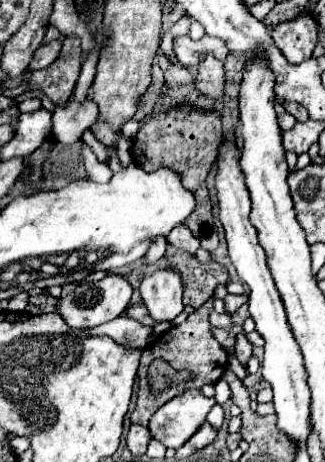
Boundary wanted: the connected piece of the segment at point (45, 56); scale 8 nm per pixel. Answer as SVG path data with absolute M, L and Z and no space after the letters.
M51 41L51 43L47 43L47 45L41 45L41 47L35 51L29 69L33 71L33 69L45 69L45 67L49 67L49 65L57 59L59 53L61 53L61 41Z

